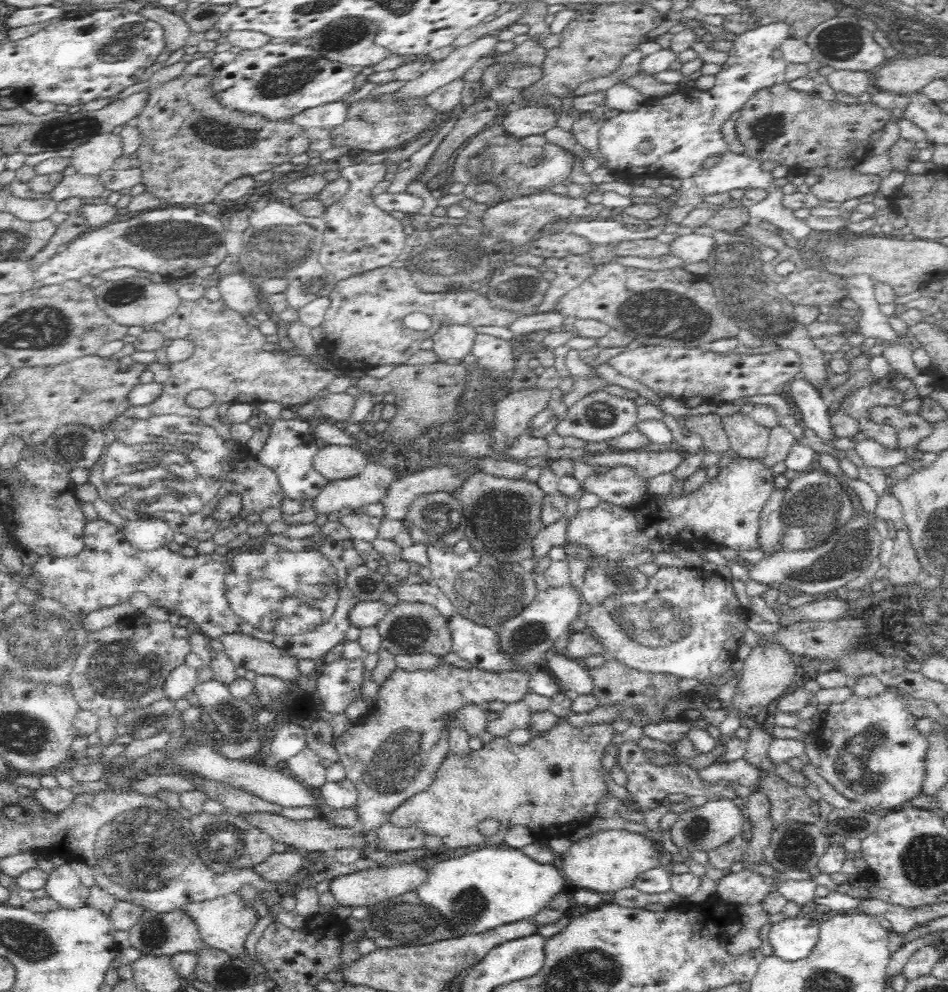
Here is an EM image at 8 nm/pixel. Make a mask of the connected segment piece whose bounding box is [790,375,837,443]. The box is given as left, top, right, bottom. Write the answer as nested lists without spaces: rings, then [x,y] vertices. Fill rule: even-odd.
[[[799,375],[790,384],[792,398],[802,414],[801,422],[816,434],[815,440],[830,442],[837,438],[832,433],[831,416],[828,415],[827,399],[806,379]]]

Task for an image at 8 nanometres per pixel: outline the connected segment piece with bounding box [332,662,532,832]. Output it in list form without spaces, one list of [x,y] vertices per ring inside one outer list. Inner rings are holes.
[[[447,662],[430,670],[406,671],[396,668],[392,676],[382,684],[378,691],[380,706],[366,716],[366,724],[350,728],[338,740],[332,742],[339,756],[339,761],[346,769],[345,778],[352,781],[359,796],[354,806],[357,816],[358,831],[378,829],[389,821],[391,812],[401,806],[408,798],[427,790],[436,778],[439,766],[449,753],[448,722],[456,721],[456,714],[464,706],[481,706],[487,711],[487,705],[494,701],[512,704],[524,699],[529,692],[530,670],[512,672],[488,672],[473,667],[464,670],[451,666]]]

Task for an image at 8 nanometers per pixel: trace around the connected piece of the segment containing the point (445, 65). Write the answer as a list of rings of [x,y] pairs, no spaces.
[[[490,34],[471,42],[468,46],[454,49],[444,60],[433,63],[432,68],[422,76],[407,81],[402,88],[394,92],[396,99],[403,101],[412,97],[425,97],[461,78],[480,58],[494,52],[498,41],[497,34]]]

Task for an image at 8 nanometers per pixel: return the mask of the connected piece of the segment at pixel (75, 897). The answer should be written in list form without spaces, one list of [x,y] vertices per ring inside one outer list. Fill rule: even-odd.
[[[69,861],[49,874],[45,884],[47,896],[53,898],[59,907],[77,909],[86,905],[89,888],[82,885]]]

